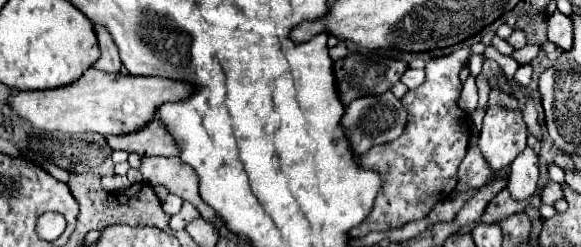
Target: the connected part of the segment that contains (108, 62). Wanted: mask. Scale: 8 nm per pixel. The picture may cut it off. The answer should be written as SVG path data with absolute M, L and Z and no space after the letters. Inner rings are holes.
M94 24L94 32L96 32L96 38L98 38L98 46L100 46L100 60L94 64L96 70L102 70L102 72L110 72L110 74L116 74L120 72L120 56L118 56L118 50L114 48L114 42L110 40L110 34L106 32L106 28L102 28L100 24Z

